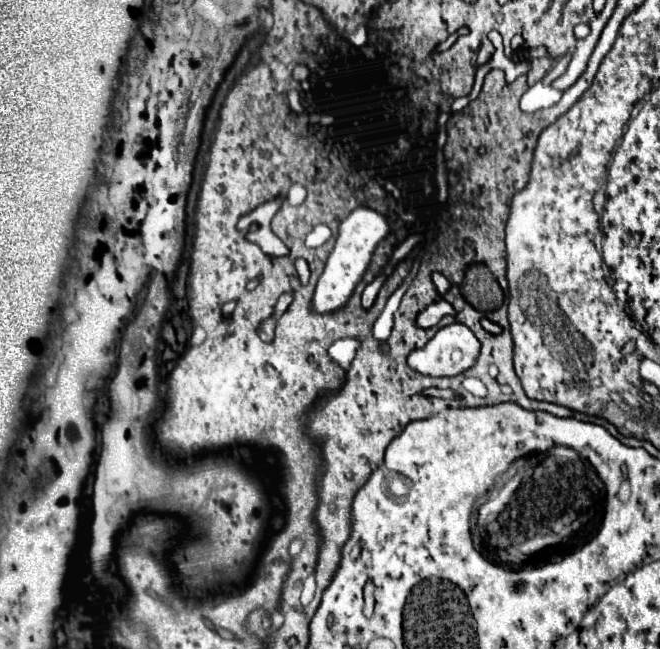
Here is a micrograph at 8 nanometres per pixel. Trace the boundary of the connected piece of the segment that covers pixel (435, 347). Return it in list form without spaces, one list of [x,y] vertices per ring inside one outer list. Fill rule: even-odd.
[[[461,322],[441,328],[425,348],[409,354],[409,366],[429,376],[455,376],[465,372],[479,354],[479,340]]]

